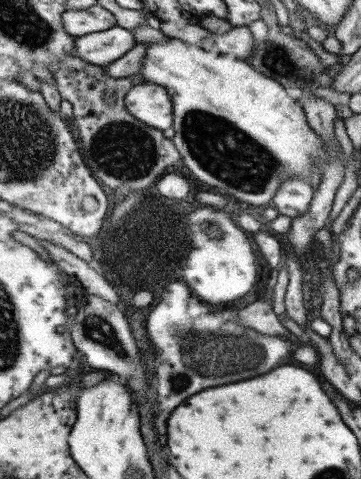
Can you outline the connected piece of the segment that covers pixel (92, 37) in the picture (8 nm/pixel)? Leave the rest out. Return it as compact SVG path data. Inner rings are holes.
M116 25L102 32L75 37L73 54L90 63L104 65L114 62L134 46L135 37L130 30Z

